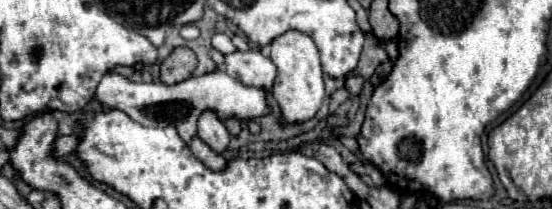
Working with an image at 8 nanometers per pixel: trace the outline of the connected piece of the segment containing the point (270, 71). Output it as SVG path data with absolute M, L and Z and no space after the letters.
M247 50L247 52L227 54L225 72L233 74L233 78L237 78L237 82L245 86L257 86L269 90L273 86L277 68L259 50Z

